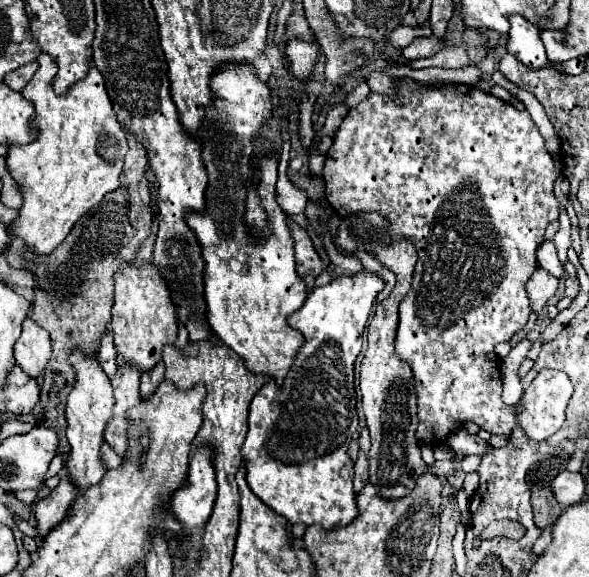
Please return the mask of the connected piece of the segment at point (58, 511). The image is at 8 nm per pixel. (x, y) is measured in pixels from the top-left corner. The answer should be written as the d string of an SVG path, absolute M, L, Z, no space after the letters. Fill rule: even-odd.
M65 477L59 481L59 485L41 501L35 503L35 519L37 519L37 545L45 539L45 535L57 527L69 511L69 505L75 501L73 497L73 485L65 481Z

